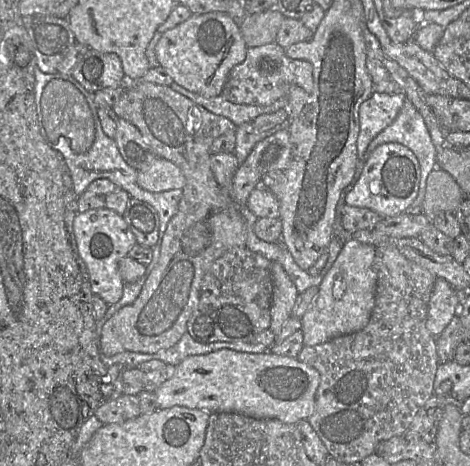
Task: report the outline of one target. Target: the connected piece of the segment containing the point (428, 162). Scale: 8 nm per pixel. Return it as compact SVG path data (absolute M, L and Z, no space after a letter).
M409 99L395 120L369 144L366 158L376 147L386 143L400 143L416 156L420 167L418 194L407 213L421 213L427 177L436 167L436 148L423 116Z

